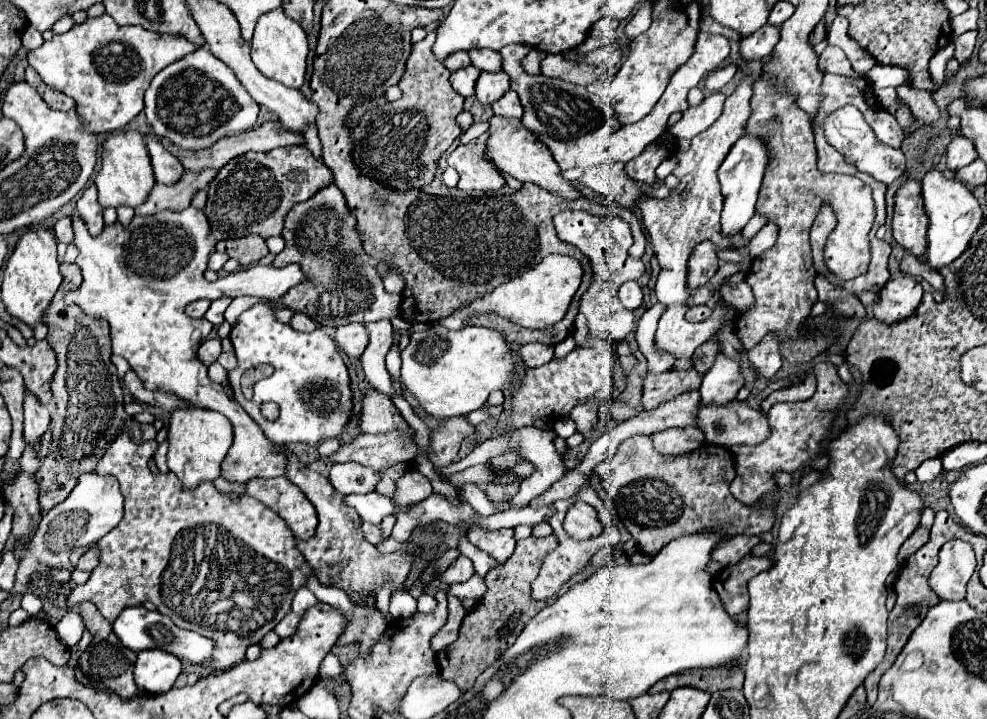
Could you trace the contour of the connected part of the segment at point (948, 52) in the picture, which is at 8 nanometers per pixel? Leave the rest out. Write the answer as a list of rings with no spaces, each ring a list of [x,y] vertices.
[[[949,42],[945,48],[938,50],[936,54],[931,58],[929,63],[929,74],[933,78],[935,84],[943,84],[945,82],[945,68],[947,68],[947,62],[953,58],[955,54],[955,44]]]

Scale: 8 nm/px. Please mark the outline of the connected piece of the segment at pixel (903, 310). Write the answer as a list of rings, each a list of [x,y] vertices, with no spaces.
[[[901,276],[895,280],[889,280],[885,288],[879,294],[879,302],[875,304],[873,316],[885,324],[901,322],[903,318],[909,318],[923,296],[923,288],[917,280],[911,276]]]

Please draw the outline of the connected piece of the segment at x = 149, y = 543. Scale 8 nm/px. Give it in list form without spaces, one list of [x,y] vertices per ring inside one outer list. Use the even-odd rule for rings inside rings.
[[[123,430],[123,434],[119,434],[119,438],[115,438],[107,446],[105,454],[97,462],[97,468],[107,468],[107,472],[119,480],[121,494],[125,496],[125,514],[119,526],[115,526],[95,544],[99,548],[99,564],[91,572],[89,580],[83,586],[75,586],[69,594],[67,614],[61,622],[55,624],[55,632],[59,640],[71,648],[83,634],[81,614],[75,612],[73,606],[81,602],[93,602],[109,622],[115,622],[121,610],[139,606],[149,600],[179,628],[187,628],[213,638],[217,648],[211,662],[207,664],[215,670],[227,670],[245,658],[245,650],[251,644],[259,644],[261,638],[271,632],[277,622],[281,622],[281,618],[291,608],[295,590],[305,584],[311,566],[297,550],[295,536],[285,520],[279,518],[273,510],[259,504],[255,498],[241,496],[241,500],[233,502],[217,492],[211,482],[201,482],[199,486],[195,486],[195,490],[183,490],[179,478],[175,478],[175,474],[171,472],[153,476],[147,468],[147,460],[155,452],[155,448],[155,442],[135,444],[129,438],[127,430]],[[219,602],[231,604],[221,604],[219,608],[223,610],[213,612],[215,604]]]

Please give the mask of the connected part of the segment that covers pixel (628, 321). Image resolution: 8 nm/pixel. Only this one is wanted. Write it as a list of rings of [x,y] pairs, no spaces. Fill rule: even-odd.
[[[583,210],[559,212],[553,218],[553,224],[557,228],[557,236],[563,242],[577,246],[591,260],[591,266],[593,266],[591,286],[581,296],[581,306],[579,306],[579,310],[587,316],[589,336],[595,340],[623,340],[627,336],[625,328],[627,330],[631,328],[629,332],[635,330],[635,320],[633,320],[633,314],[621,306],[615,290],[619,290],[619,286],[627,280],[639,280],[639,276],[645,272],[643,262],[629,256],[629,248],[633,244],[629,224],[619,216],[611,216],[611,218],[593,216]],[[611,290],[615,292],[615,296],[611,294]]]

